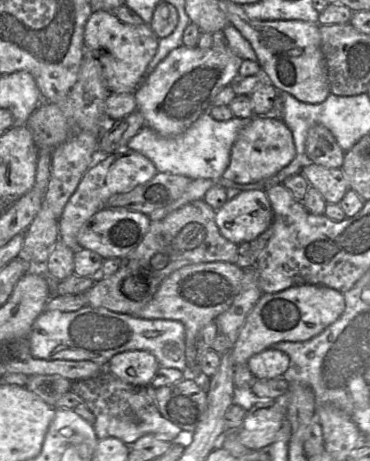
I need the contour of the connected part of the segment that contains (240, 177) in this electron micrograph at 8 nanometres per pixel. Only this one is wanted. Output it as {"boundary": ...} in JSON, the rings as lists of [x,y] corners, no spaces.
{"boundary":[[[253,116],[240,131],[234,142],[230,163],[222,179],[238,184],[252,184],[269,181],[296,157],[293,135],[283,120],[268,116]]]}

